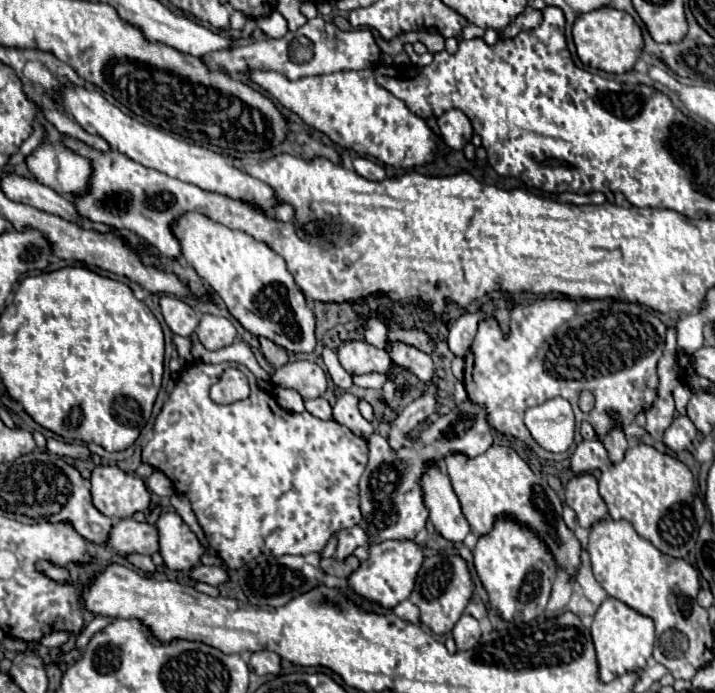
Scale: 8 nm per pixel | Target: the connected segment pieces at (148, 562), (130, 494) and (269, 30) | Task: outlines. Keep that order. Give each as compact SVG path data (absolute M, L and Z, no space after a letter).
M130 553L130 555L126 555L126 559L128 559L134 567L138 567L138 569L142 569L142 571L154 571L154 569L156 569L156 565L154 565L152 557L148 557L148 555Z
M98 465L94 467L92 471L92 477L90 477L90 483L92 483L92 499L94 499L94 507L112 517L132 517L136 511L146 511L150 507L150 491L146 489L144 481L136 475L128 475L124 473L120 467L114 467L114 465Z
M272 11L270 15L258 19L256 23L258 23L258 27L260 27L268 37L272 37L272 39L280 39L280 37L284 37L284 35L288 33L286 19L284 19L278 11Z

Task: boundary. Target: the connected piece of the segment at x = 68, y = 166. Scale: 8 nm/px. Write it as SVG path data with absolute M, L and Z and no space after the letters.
M40 143L26 157L26 165L38 183L60 195L74 197L74 193L86 193L86 181L90 181L90 161L86 161L86 157L78 157L78 153L70 153L70 149L62 149L62 143Z

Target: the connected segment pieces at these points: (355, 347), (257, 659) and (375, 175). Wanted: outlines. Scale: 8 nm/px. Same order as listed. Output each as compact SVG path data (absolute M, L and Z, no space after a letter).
M342 341L338 345L338 361L350 375L364 375L370 371L388 371L390 355L366 341Z
M254 651L250 653L250 667L258 675L268 675L268 673L278 673L280 671L280 657L272 651Z
M366 157L354 159L354 169L356 169L362 177L372 179L372 181L380 181L380 179L386 179L386 177L388 177L384 165L380 165L380 163L376 163L376 161L370 161L370 159L366 159Z

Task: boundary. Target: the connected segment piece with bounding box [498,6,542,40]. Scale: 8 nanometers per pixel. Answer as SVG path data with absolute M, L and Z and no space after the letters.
M527 6L524 13L521 13L508 27L498 33L501 39L512 39L522 30L535 29L540 25L540 21L542 21L542 13Z

